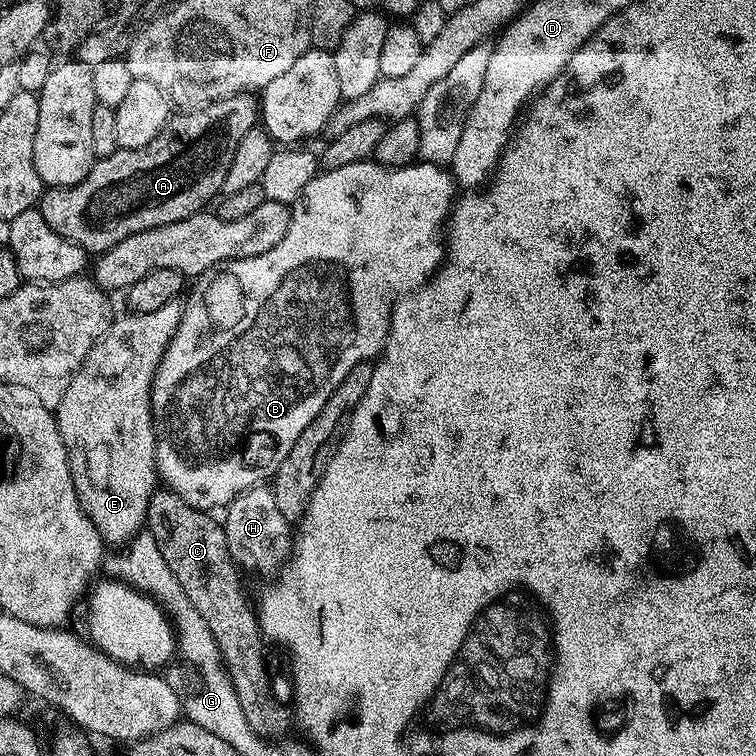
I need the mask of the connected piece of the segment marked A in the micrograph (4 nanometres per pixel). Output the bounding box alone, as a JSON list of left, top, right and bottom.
[38,90,258,254]

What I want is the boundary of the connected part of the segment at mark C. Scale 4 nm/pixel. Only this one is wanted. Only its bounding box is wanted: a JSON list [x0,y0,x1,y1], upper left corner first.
[146,490,294,738]

